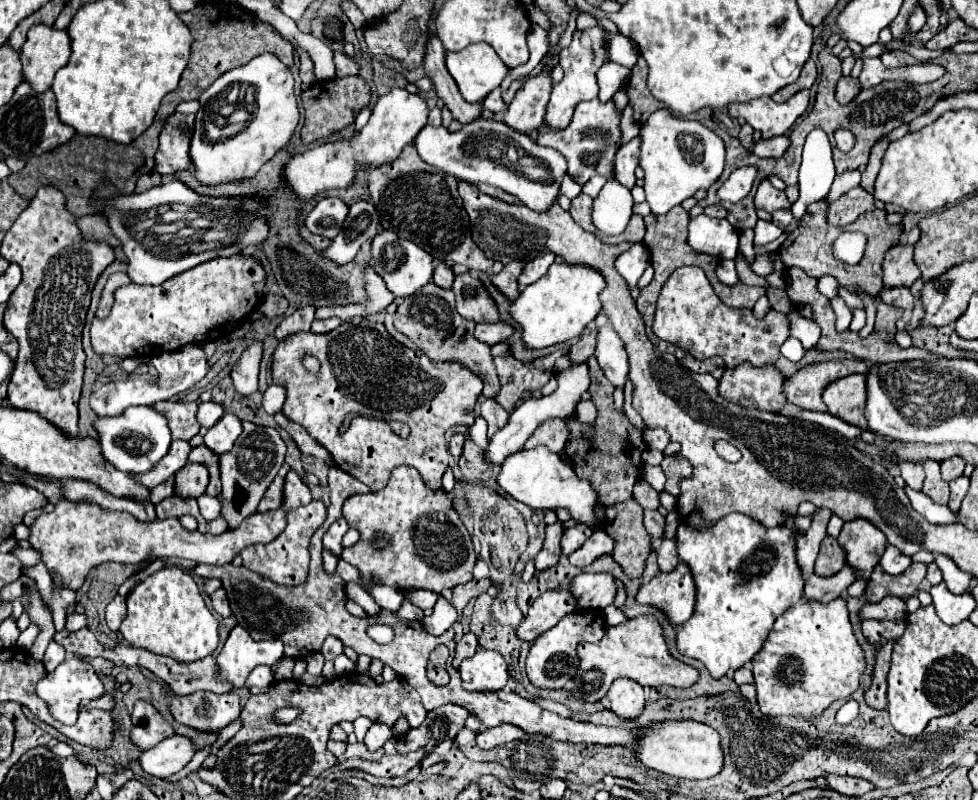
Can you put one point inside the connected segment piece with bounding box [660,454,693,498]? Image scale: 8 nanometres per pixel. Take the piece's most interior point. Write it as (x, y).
(675, 467)

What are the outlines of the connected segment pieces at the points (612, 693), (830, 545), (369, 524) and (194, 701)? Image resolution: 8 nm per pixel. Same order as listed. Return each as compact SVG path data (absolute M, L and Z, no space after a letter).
M616 680L606 694L606 700L610 710L622 720L636 720L646 706L644 690L630 680Z
M826 536L820 548L820 554L816 558L816 564L814 564L814 574L834 576L836 572L842 570L842 566L844 566L844 550L838 546L836 538Z
M408 466L394 468L392 478L388 480L384 490L350 496L344 502L342 510L344 510L344 518L348 520L350 528L356 528L360 536L364 538L364 556L344 556L348 564L360 570L364 588L372 586L370 576L378 576L384 584L400 588L400 590L426 588L426 590L440 594L442 588L456 588L472 580L472 570L476 566L476 554L474 554L474 546L472 546L466 526L454 512L452 500L448 498L446 492L442 490L424 492L424 482L420 480L420 474L414 468L408 468Z
M192 692L186 696L168 694L168 698L170 714L174 716L174 720L200 732L220 732L242 712L236 692Z

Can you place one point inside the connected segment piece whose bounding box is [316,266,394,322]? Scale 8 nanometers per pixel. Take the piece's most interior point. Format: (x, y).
(379, 298)

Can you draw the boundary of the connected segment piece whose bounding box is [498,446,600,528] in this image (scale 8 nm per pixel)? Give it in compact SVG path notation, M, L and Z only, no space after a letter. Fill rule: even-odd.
M536 446L532 450L520 450L512 456L506 458L502 464L502 472L498 478L500 488L510 494L514 500L524 502L532 510L558 510L566 508L570 512L570 518L576 524L586 524L586 526L596 526L596 506L598 506L598 494L590 486L588 480L578 478L572 468L562 460L560 454L548 452L544 446Z

